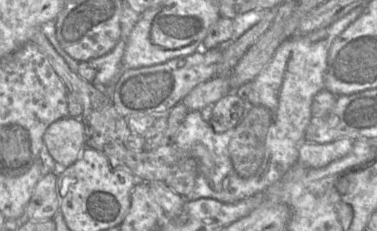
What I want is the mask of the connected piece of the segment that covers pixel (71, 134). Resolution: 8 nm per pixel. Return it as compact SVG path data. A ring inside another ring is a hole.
M63 118L53 122L44 134L44 146L59 168L72 165L86 146L87 128L79 118Z

